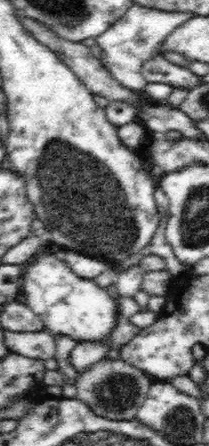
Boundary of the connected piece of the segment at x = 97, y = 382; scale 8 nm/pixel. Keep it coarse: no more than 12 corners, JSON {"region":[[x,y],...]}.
{"region":[[102,358],[71,382],[103,418],[133,420],[154,379]]}

